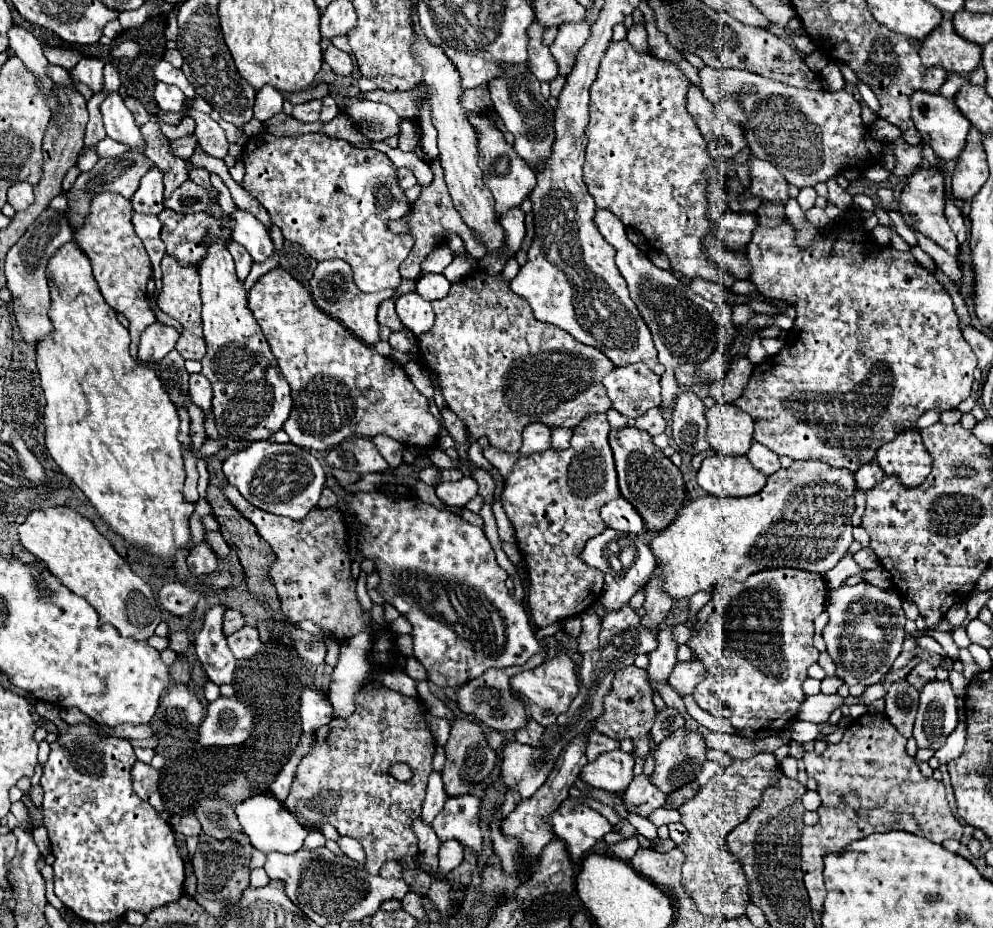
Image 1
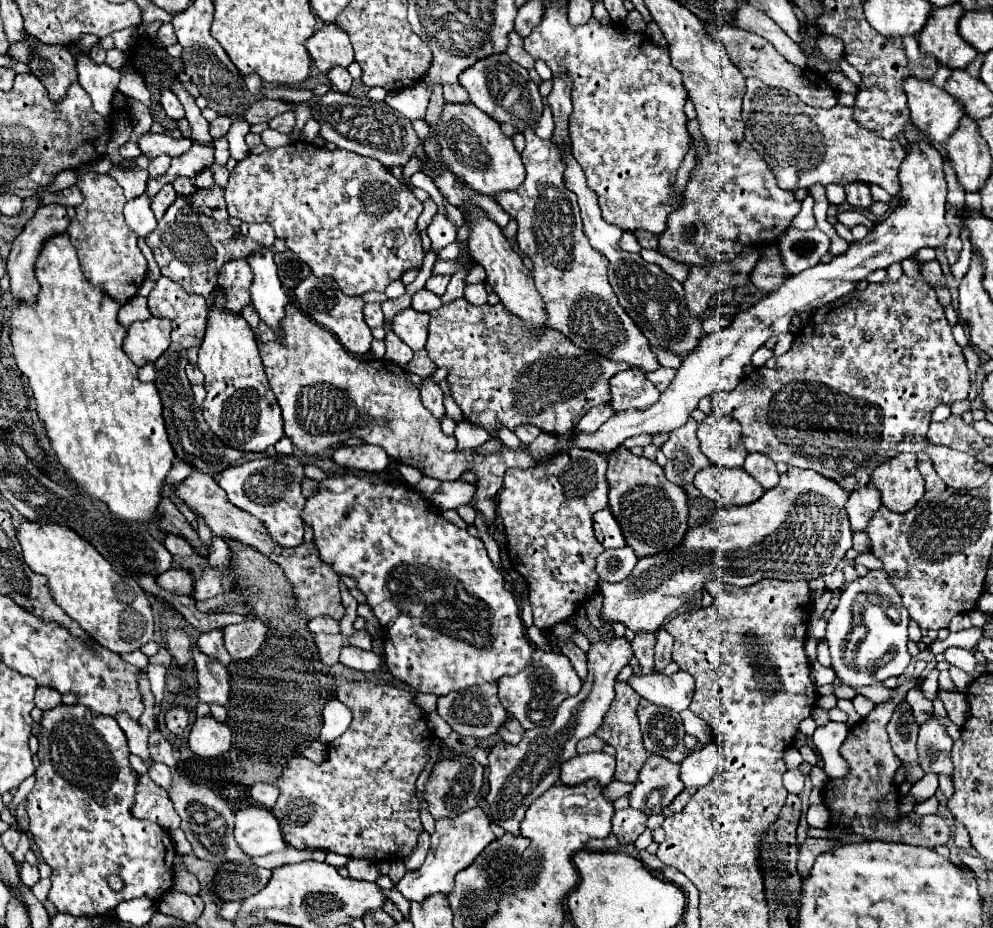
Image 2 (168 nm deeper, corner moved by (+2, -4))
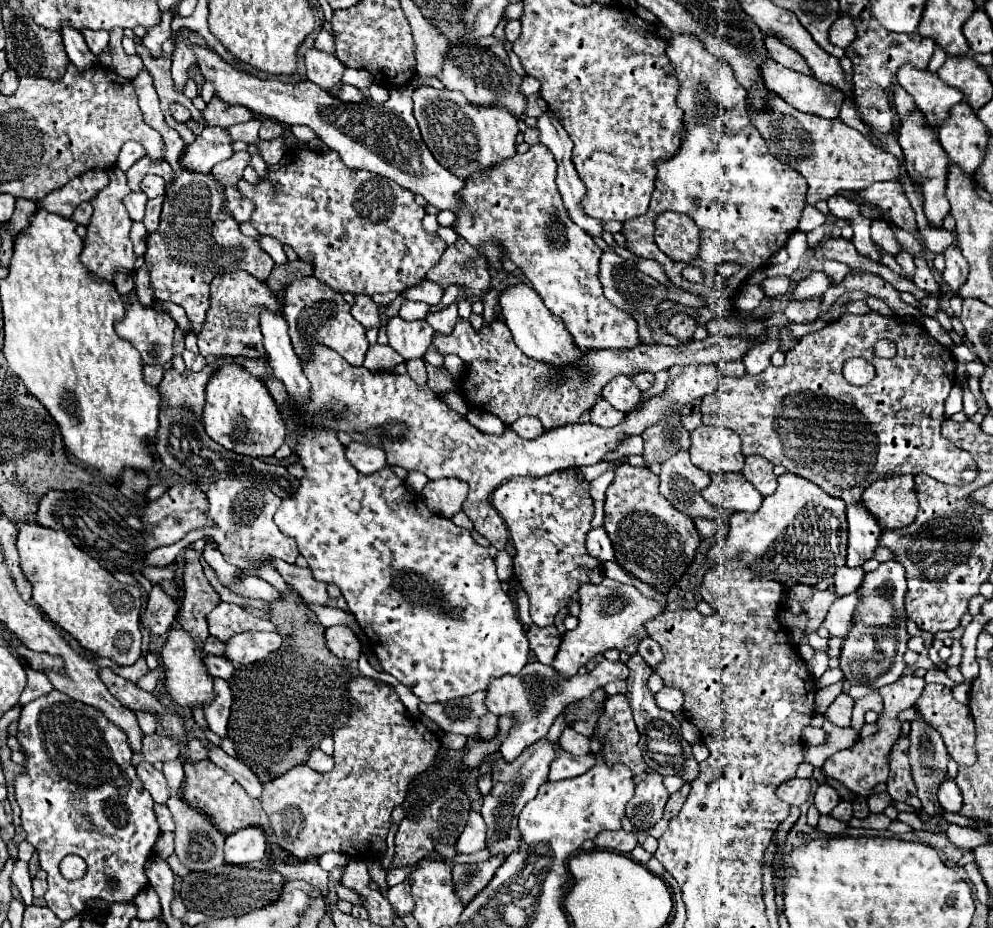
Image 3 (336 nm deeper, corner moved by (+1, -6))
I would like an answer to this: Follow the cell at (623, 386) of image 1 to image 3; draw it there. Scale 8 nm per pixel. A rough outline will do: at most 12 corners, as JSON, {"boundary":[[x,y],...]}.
{"boundary":[[617,375],[601,397],[615,409],[629,413],[641,391],[629,377]]}

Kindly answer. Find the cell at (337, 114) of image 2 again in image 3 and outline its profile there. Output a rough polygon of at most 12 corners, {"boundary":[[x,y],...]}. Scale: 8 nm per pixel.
{"boundary":[[193,47],[229,105],[307,125],[351,169],[441,209],[463,181],[421,139],[411,85],[343,103]]}

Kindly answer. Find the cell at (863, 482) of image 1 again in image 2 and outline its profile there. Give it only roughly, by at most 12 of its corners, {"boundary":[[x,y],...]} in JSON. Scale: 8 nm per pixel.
{"boundary":[[872,483],[850,493],[846,511],[852,531],[864,529],[880,507]]}

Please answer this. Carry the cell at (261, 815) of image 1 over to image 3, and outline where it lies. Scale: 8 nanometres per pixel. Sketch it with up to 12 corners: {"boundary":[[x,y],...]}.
{"boundary":[[245,827],[225,837],[225,863],[245,865],[267,853],[265,833]]}

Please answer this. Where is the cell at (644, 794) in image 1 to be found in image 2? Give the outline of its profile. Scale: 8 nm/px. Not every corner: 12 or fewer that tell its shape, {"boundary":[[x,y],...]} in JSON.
{"boundary":[[632,807],[614,813],[612,833],[622,845],[634,843],[648,815]]}

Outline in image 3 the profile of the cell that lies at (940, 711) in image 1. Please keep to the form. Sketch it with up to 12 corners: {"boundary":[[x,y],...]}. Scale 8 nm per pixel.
{"boundary":[[957,783],[939,787],[939,803],[947,813],[959,813],[963,799]]}

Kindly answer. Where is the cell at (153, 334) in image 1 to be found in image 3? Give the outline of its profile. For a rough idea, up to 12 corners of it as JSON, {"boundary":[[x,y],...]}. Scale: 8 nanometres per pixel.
{"boundary":[[129,293],[115,331],[145,365],[171,367],[175,321]]}

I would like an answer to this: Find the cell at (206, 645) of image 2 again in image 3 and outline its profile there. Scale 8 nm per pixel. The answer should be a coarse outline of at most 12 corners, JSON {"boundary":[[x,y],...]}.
{"boundary":[[205,655],[207,671],[229,681],[233,663],[225,657]]}

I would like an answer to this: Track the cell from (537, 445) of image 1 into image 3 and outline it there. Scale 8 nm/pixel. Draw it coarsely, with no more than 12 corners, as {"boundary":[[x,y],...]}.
{"boundary":[[519,417],[511,429],[521,439],[535,439],[545,431],[535,417]]}

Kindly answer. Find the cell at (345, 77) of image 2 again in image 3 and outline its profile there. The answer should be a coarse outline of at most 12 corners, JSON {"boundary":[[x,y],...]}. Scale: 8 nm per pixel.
{"boundary":[[343,85],[337,97],[345,103],[363,103],[363,93]]}

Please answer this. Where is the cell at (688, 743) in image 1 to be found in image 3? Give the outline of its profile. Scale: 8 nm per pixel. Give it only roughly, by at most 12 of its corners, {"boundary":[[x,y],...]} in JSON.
{"boundary":[[649,773],[627,803],[637,831],[649,831],[669,799],[659,773]]}

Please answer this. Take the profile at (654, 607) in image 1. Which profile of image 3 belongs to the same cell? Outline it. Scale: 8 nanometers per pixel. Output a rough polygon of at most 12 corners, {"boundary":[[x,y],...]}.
{"boundary":[[627,661],[627,693],[639,749],[651,771],[695,781],[699,763],[679,721],[655,705],[653,673]]}

